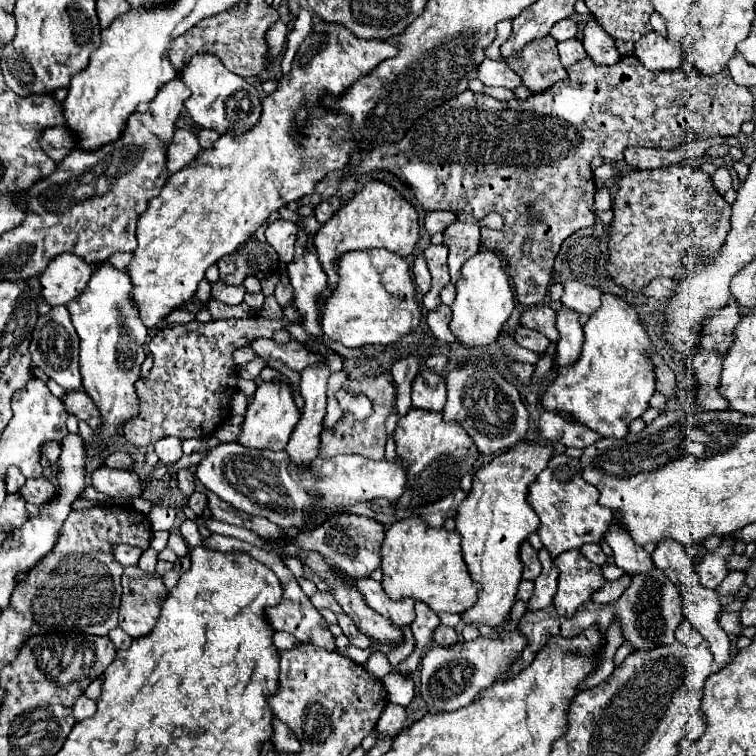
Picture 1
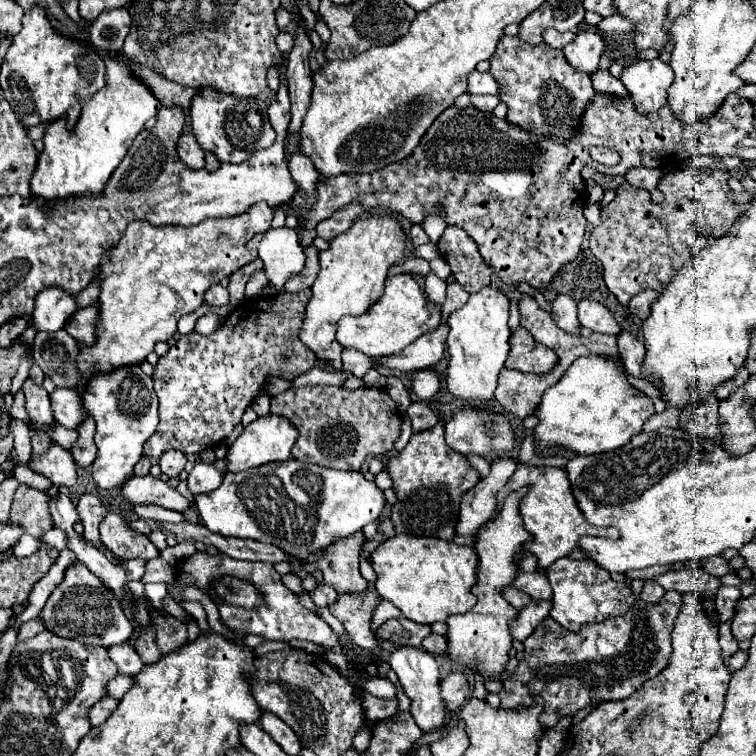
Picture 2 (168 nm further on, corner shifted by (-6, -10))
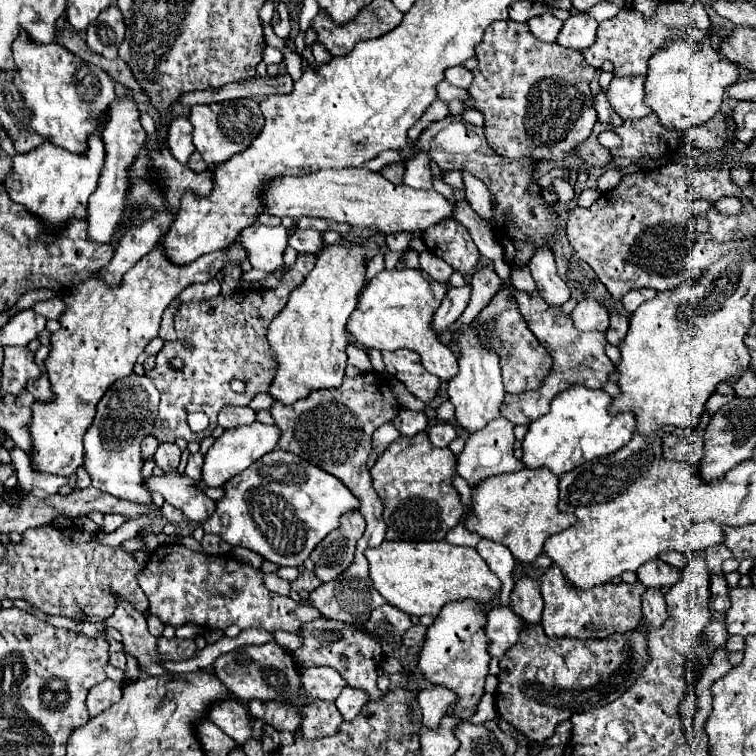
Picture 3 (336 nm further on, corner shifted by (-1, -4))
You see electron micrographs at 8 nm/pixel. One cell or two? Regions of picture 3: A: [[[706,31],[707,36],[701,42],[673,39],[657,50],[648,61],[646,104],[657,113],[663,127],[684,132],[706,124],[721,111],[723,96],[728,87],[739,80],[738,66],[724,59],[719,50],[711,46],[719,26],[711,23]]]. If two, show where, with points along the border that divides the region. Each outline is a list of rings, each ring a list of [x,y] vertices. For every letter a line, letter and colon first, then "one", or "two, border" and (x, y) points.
A: one

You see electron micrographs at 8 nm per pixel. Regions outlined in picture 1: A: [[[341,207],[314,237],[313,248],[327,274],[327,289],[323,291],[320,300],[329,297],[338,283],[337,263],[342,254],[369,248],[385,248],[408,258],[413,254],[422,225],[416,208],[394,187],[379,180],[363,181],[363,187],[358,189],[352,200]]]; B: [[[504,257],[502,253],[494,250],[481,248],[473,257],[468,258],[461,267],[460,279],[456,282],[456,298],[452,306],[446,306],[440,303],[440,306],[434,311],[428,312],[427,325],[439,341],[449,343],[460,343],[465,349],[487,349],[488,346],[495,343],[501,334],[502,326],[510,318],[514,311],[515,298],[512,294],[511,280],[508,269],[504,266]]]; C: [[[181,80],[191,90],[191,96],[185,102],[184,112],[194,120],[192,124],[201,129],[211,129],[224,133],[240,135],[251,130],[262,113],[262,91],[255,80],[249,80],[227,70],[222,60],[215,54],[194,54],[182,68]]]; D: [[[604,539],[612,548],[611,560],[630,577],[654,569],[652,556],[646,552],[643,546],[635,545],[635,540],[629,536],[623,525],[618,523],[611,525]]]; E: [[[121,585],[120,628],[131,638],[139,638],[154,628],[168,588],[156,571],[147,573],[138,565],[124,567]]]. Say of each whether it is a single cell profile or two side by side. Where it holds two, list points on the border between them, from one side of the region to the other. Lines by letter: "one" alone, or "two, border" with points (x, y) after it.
A: one
B: two, border (451, 306), (449, 330), (459, 341)
C: one
D: one
E: one

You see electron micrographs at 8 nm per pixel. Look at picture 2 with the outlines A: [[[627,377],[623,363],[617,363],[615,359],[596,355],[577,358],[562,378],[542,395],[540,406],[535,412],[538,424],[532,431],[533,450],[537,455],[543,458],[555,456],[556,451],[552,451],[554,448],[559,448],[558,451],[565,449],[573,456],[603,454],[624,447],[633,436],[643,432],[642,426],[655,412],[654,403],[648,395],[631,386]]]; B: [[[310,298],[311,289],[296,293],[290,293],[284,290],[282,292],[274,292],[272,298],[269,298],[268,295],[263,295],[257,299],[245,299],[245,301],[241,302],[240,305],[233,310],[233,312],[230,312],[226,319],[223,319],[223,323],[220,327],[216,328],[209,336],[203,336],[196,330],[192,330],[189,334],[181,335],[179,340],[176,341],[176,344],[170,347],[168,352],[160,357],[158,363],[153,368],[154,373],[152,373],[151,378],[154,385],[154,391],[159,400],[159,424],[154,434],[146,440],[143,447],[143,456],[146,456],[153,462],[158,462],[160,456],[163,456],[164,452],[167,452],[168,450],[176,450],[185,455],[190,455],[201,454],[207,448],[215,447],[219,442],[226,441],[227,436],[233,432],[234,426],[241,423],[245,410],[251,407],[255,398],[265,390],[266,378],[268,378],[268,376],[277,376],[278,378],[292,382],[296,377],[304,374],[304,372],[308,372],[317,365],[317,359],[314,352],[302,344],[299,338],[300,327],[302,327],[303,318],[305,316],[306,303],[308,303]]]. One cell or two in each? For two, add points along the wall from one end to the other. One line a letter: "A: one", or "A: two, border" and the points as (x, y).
A: one
B: one

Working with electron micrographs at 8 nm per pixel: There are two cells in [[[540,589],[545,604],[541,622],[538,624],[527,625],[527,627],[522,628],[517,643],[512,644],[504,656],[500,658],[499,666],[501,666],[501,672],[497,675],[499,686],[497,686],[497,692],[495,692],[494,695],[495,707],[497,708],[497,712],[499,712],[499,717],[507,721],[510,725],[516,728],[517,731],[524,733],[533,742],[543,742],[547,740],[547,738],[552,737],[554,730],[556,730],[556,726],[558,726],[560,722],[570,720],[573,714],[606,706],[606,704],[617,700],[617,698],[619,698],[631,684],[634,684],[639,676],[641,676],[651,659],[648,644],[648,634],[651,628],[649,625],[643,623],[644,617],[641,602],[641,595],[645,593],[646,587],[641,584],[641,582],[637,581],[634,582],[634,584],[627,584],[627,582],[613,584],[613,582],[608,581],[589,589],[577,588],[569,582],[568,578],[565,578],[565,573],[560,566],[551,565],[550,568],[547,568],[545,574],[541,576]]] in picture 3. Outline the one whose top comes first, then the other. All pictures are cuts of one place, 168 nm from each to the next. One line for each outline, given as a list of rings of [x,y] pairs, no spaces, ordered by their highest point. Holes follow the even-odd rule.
[[[551,565],[541,576],[540,589],[545,604],[540,623],[545,634],[550,637],[602,639],[615,632],[634,630],[644,622],[641,595],[645,593],[646,587],[639,581],[634,584],[613,584],[608,581],[589,589],[577,588],[565,578],[560,566]]]
[[[541,623],[522,628],[517,643],[500,658],[501,666],[497,678],[499,686],[495,692],[495,707],[499,717],[524,733],[533,742],[543,742],[552,737],[560,722],[570,720],[573,714],[614,702],[641,676],[651,659],[648,634],[650,626],[643,623],[625,633],[615,632],[606,638],[582,639],[564,636],[550,637]]]

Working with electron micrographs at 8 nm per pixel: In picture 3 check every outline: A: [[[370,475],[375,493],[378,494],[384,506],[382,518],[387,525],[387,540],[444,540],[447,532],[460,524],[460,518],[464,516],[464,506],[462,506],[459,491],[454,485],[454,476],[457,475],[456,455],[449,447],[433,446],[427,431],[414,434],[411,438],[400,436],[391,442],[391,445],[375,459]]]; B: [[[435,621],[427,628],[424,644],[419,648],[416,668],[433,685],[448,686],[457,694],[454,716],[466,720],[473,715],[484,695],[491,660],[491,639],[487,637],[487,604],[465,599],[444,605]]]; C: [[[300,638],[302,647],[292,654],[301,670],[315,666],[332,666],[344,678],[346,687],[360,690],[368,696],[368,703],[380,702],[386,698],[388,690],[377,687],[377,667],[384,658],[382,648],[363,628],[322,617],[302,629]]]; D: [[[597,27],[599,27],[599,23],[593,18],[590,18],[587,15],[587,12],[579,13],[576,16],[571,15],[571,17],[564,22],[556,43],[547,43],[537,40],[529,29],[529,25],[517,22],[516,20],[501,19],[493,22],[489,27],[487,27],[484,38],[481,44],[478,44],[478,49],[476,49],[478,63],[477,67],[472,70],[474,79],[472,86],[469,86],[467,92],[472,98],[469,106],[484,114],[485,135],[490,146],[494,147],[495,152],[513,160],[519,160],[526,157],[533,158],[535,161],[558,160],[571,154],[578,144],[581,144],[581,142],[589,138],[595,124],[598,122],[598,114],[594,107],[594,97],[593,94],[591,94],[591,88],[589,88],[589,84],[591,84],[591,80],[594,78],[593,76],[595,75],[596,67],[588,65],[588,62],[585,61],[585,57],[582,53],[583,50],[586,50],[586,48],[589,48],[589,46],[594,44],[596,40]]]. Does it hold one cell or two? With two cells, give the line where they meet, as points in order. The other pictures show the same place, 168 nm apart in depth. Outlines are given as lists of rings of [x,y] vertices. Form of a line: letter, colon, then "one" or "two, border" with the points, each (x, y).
A: one
B: one
C: one
D: two, border (555, 43), (576, 49), (581, 53)

